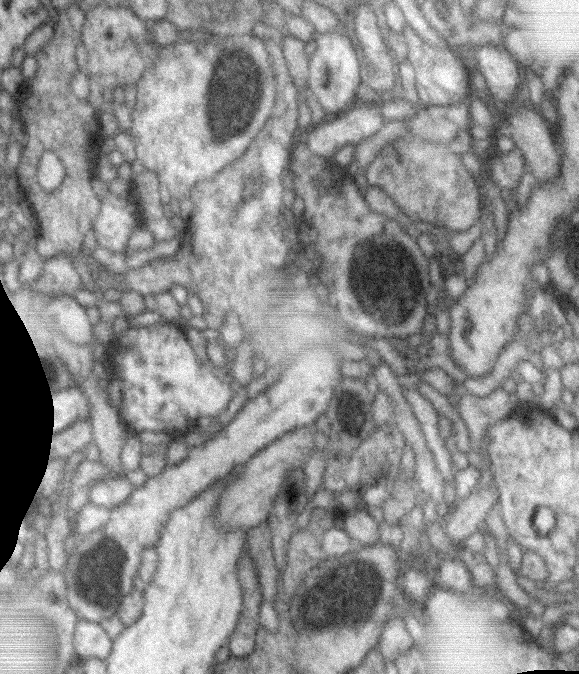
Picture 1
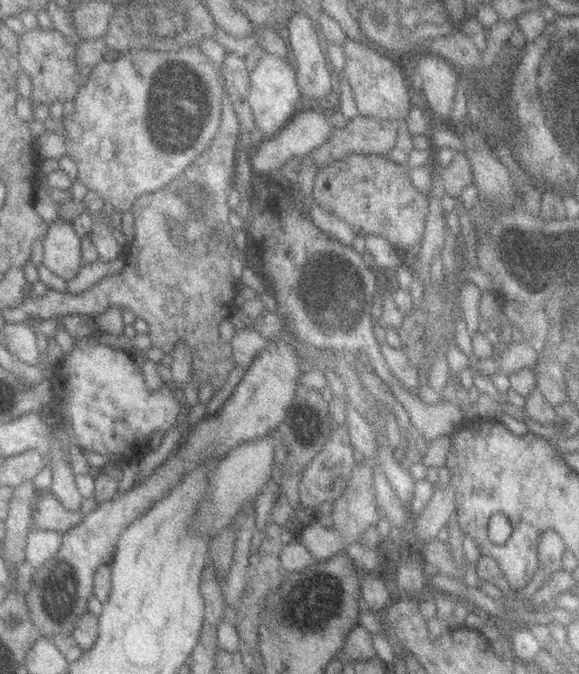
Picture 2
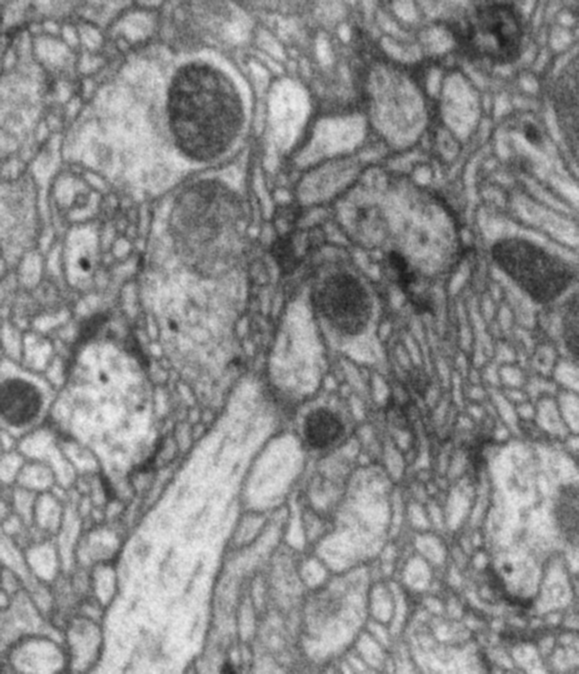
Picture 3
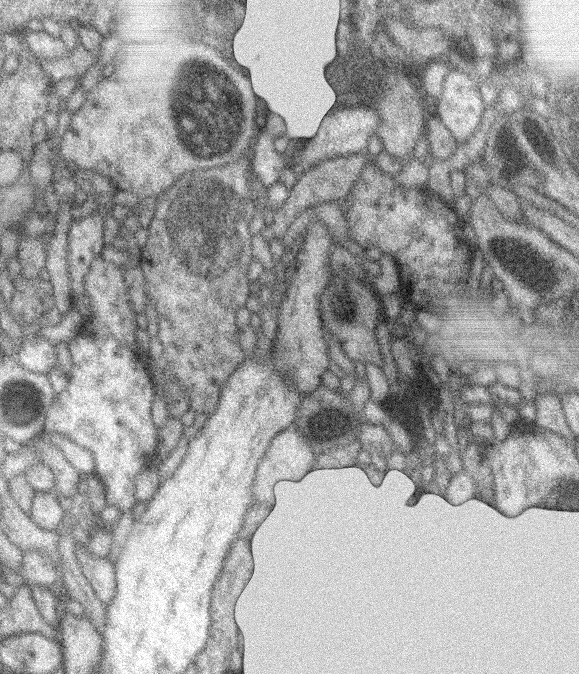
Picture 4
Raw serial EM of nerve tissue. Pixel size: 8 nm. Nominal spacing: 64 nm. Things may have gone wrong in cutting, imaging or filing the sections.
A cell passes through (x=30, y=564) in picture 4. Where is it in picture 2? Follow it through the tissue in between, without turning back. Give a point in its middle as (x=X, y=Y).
(x=40, y=546)

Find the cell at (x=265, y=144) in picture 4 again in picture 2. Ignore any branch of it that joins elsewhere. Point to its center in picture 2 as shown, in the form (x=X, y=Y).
(x=273, y=98)

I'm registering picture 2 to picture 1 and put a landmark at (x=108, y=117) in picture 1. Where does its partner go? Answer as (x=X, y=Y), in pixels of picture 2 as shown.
(x=50, y=140)

